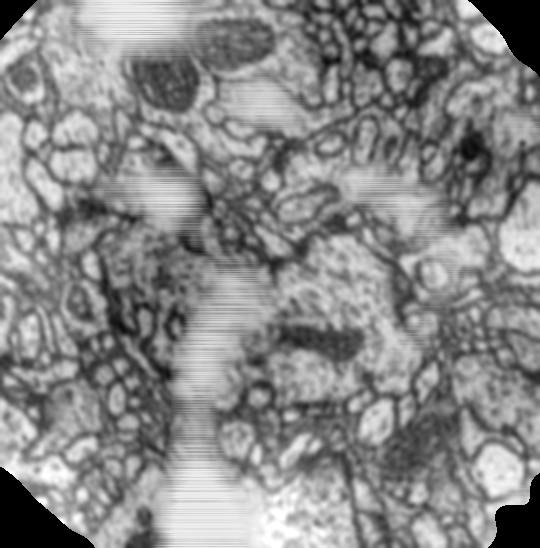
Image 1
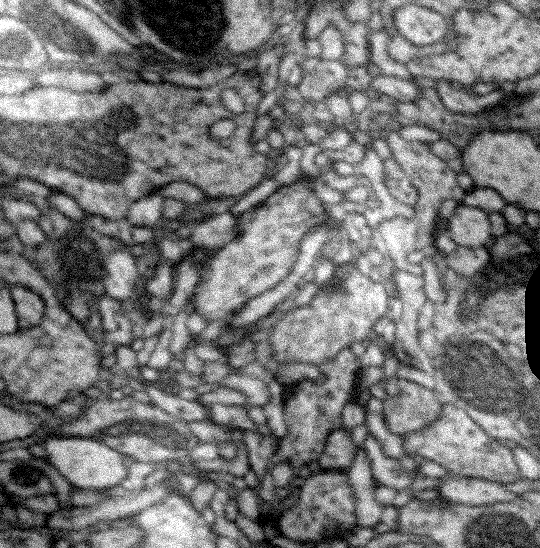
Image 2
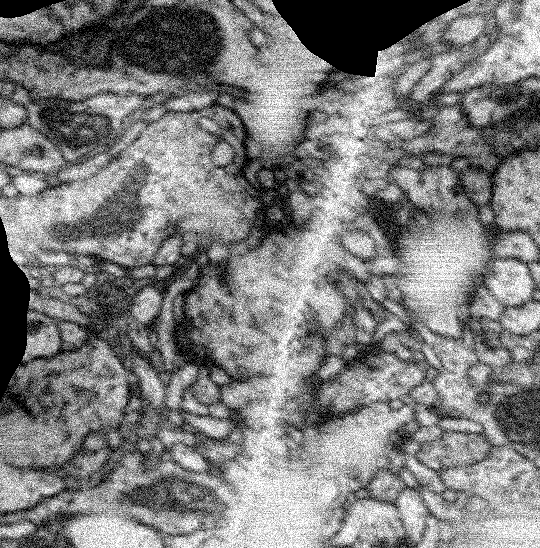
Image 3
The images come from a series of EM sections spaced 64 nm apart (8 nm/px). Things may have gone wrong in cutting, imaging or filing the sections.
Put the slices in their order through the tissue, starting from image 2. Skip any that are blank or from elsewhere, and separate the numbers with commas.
2, 3, 1

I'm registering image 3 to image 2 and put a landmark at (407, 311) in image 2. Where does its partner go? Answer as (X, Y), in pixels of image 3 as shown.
(449, 377)

